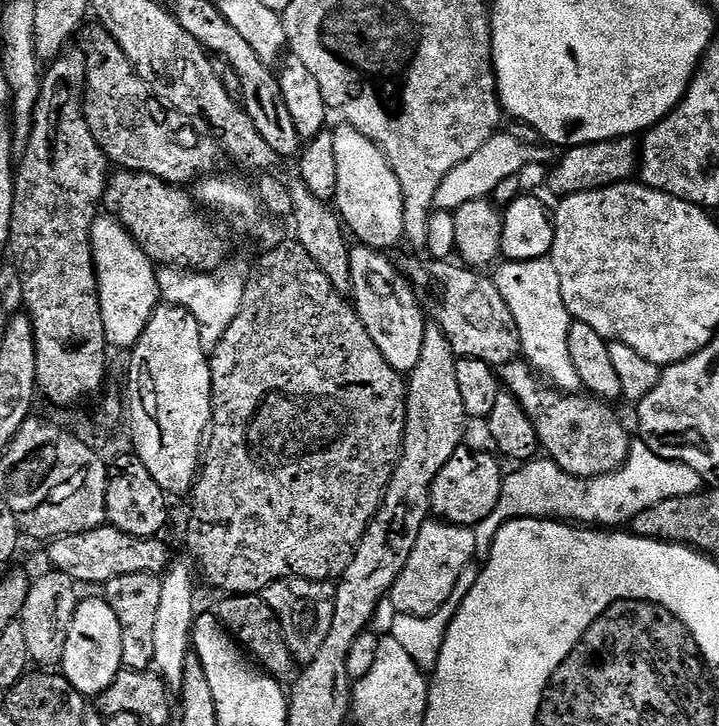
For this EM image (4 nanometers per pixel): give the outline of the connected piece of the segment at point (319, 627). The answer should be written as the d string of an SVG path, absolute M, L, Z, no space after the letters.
M276 580L269 588L265 588L264 600L274 610L280 620L282 634L286 638L286 646L296 659L297 665L303 666L314 662L318 650L322 650L322 642L326 642L326 634L330 634L330 622L334 622L334 592L327 583L318 580Z

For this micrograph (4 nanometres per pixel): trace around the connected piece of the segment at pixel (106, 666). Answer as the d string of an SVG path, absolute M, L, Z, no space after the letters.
M81 599L77 603L74 622L70 622L70 634L66 638L62 674L84 696L99 697L124 668L124 630L121 613L107 600Z

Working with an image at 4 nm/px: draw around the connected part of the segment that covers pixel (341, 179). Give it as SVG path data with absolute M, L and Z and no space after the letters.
M341 123L340 129L332 132L334 138L334 162L338 162L338 186L334 201L335 211L341 221L346 225L347 231L357 236L361 245L377 250L389 250L396 243L404 240L404 199L402 198L402 186L385 158L384 152L358 130L354 130L349 124Z

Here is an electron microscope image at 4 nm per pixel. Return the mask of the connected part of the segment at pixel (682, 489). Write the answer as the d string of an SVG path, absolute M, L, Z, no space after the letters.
M642 442L633 443L629 447L628 461L623 468L605 476L596 476L593 480L583 480L566 474L566 470L562 470L555 462L547 458L533 458L521 463L517 468L520 468L517 472L509 471L505 475L498 506L494 506L494 510L490 510L490 514L481 524L475 525L477 557L487 557L488 553L492 551L492 543L498 530L511 520L555 518L561 522L579 522L584 526L603 526L605 529L612 530L617 526L627 525L644 508L651 508L660 500L668 500L671 496L693 496L702 488L700 475L694 470L690 470L690 466L676 464L672 460L664 460Z

